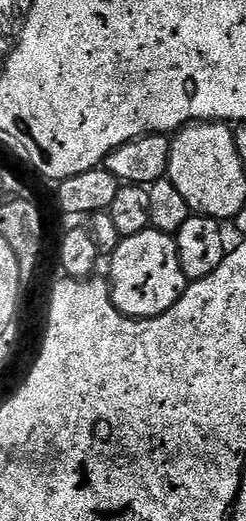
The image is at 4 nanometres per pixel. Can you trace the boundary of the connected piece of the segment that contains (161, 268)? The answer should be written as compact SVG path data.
M150 229L124 236L108 263L107 282L113 303L130 319L155 319L167 313L167 309L179 301L187 286L183 265L179 265L177 240L162 231Z

